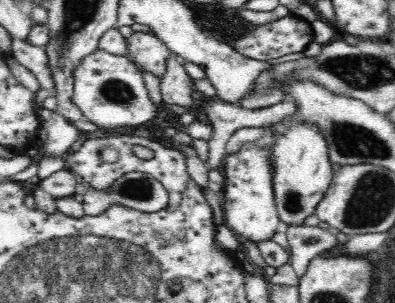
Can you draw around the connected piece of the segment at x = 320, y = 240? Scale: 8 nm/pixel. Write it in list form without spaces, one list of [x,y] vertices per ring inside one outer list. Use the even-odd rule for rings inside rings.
[[[324,225],[301,227],[283,227],[288,239],[287,248],[290,264],[298,277],[305,274],[311,259],[321,253],[329,253],[331,249],[342,245],[336,232]]]

